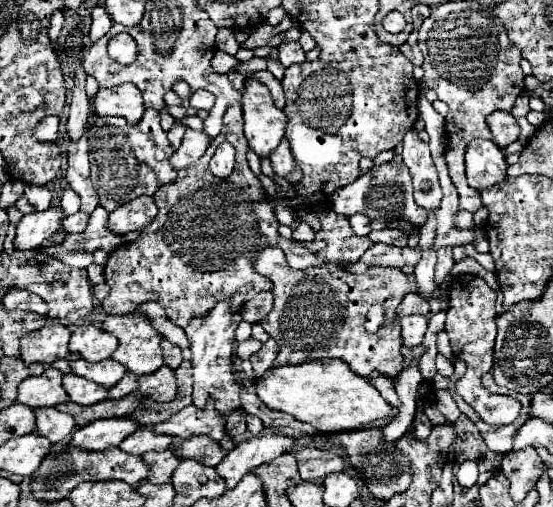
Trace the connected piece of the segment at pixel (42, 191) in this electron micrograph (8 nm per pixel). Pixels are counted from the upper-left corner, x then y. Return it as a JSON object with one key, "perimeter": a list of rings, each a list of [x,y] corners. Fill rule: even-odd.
{"perimeter":[[[26,185],[24,197],[38,211],[48,209],[50,201],[52,201],[52,193],[50,193],[50,189],[46,185]]]}

